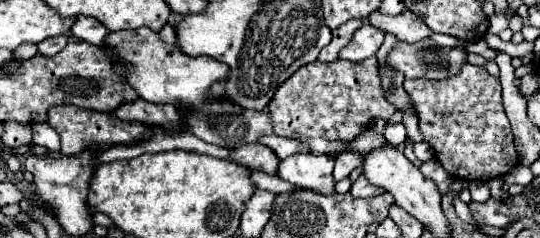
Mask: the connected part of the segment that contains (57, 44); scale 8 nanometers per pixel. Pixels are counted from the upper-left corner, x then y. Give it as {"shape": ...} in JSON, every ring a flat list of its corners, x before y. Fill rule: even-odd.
{"shape":[[59,35,59,37,53,37,53,39,45,39,45,41,39,43,39,53,41,55,47,55,47,57,57,55,67,45,67,39,69,39,67,35]]}

